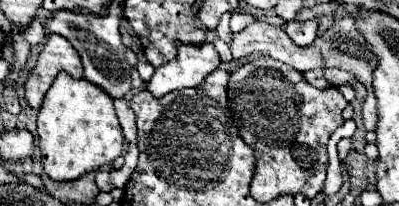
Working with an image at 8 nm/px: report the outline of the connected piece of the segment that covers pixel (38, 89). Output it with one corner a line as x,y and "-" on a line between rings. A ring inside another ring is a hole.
51,35
25,83
25,97
33,109
43,105
43,97
59,71
67,71
75,79
83,77
83,65
73,45
61,35

